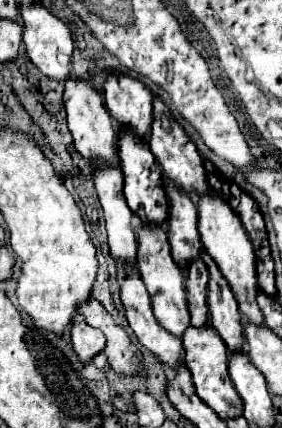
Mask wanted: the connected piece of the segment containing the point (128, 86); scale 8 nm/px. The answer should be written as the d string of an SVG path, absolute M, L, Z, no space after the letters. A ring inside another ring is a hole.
M111 70L105 80L105 106L119 126L129 126L137 136L145 138L151 130L153 94L137 78Z

